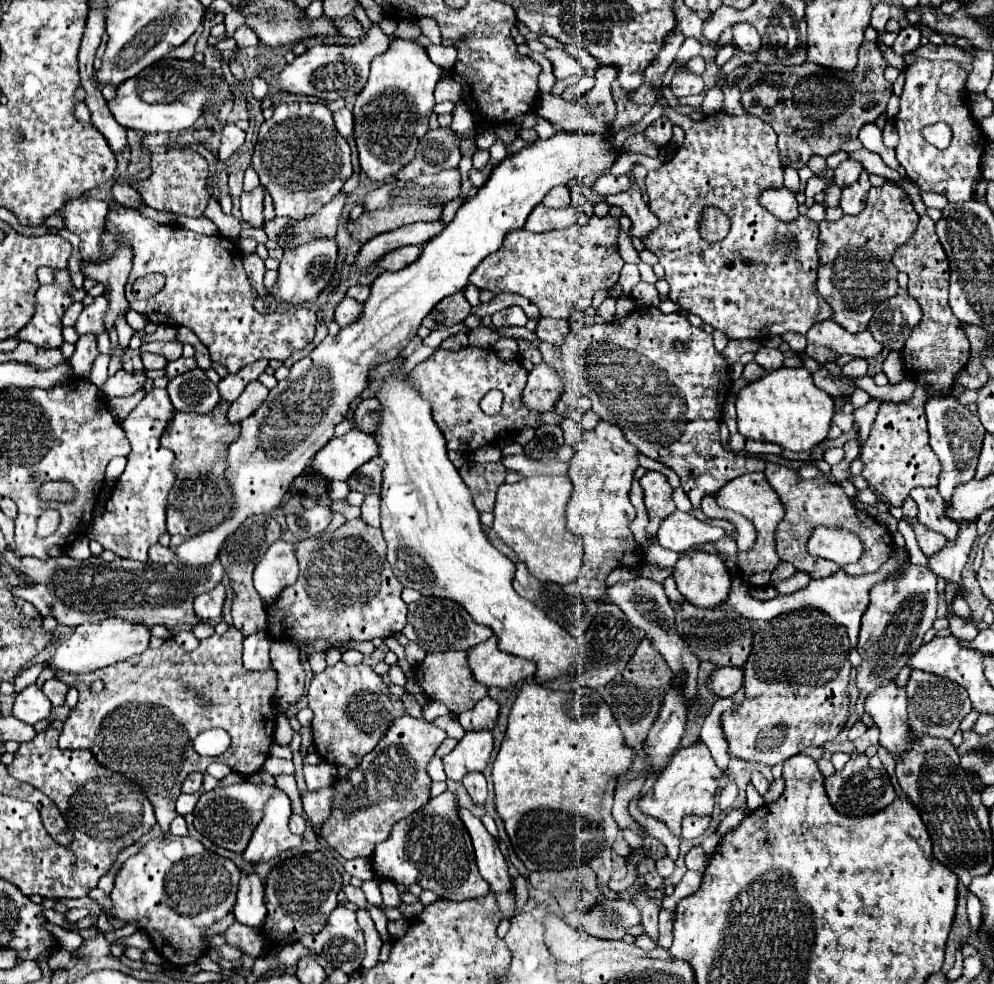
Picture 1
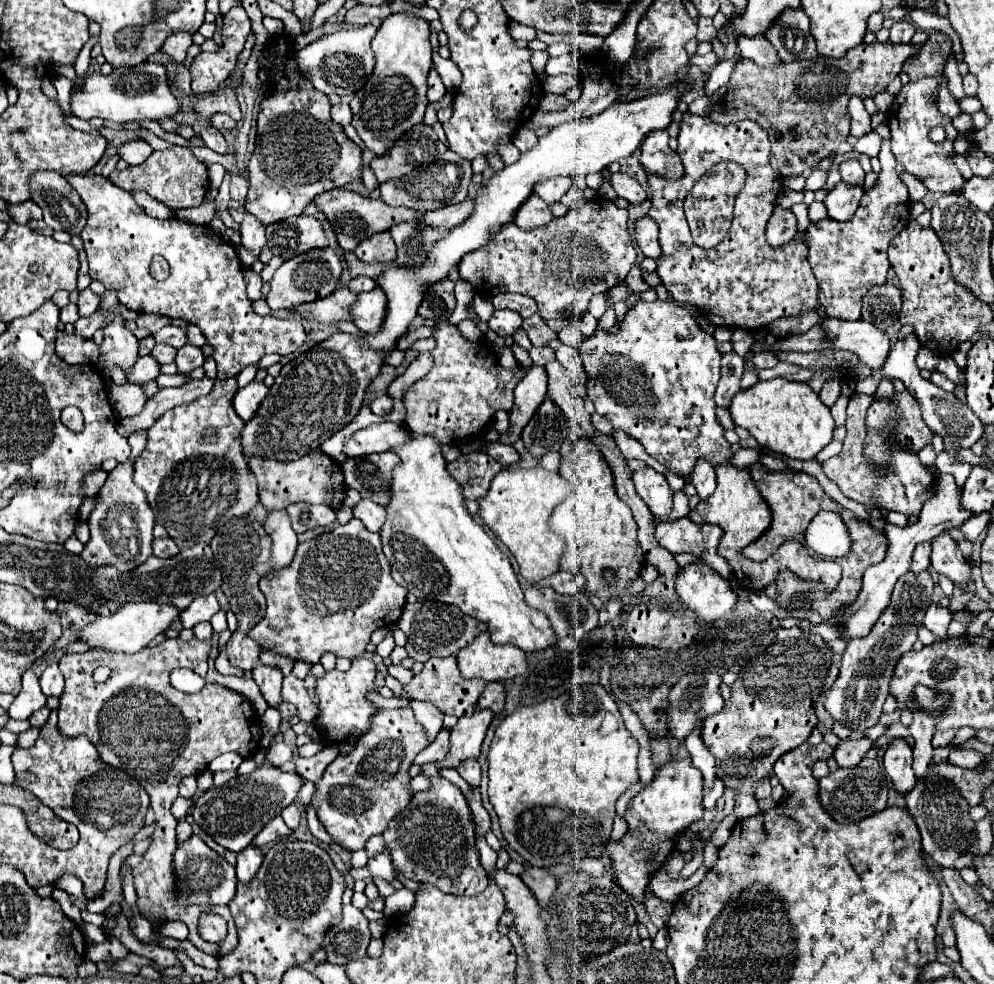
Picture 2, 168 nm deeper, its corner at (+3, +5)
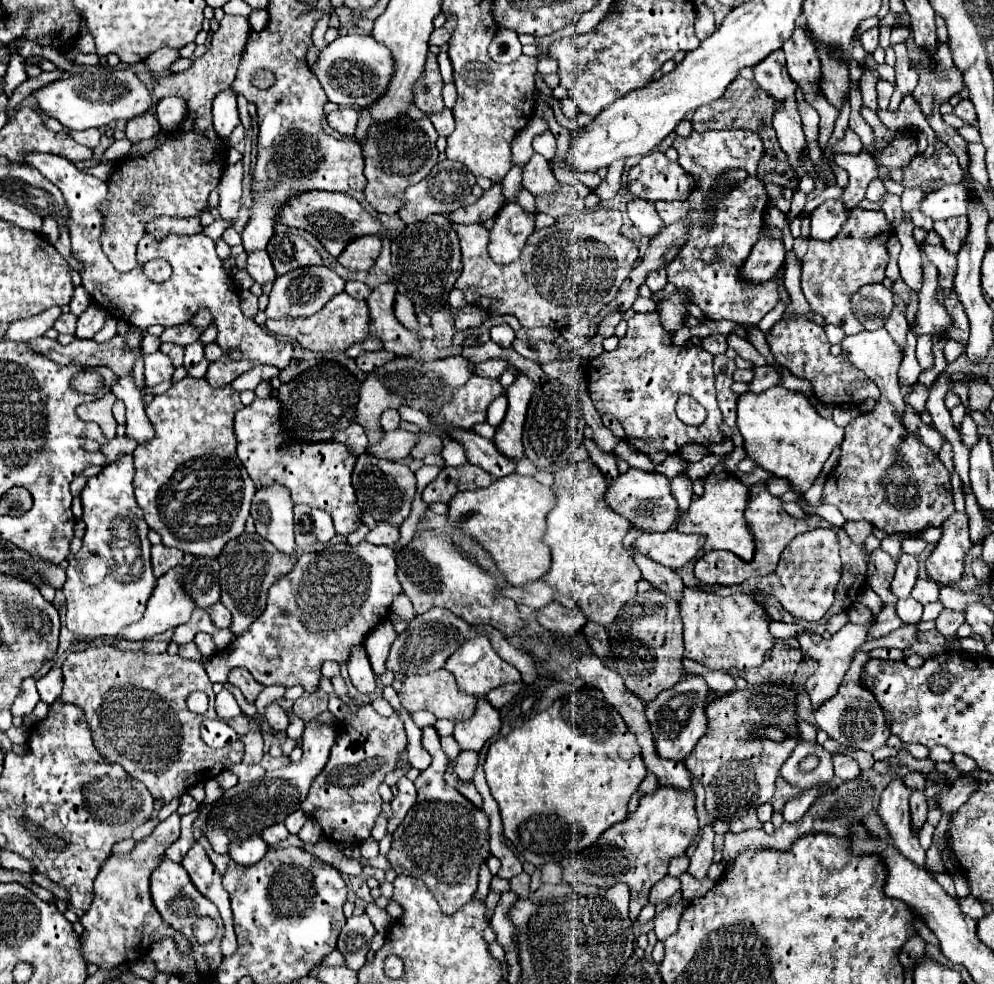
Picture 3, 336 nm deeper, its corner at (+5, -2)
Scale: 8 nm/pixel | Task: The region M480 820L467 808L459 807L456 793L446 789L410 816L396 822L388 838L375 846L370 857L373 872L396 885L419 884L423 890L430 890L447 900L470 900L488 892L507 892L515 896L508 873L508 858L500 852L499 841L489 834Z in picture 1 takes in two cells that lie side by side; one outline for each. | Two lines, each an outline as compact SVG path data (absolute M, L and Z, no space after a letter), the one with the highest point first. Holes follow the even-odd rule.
M446 789L410 816L396 822L388 838L375 846L370 857L373 872L396 885L419 884L423 890L430 890L447 900L470 900L491 892L477 868L472 839L458 808L456 793Z
M458 808L460 818L471 836L475 851L475 862L482 878L488 882L491 892L496 894L512 894L515 887L510 882L508 858L500 852L499 841L496 841L484 824L467 808Z

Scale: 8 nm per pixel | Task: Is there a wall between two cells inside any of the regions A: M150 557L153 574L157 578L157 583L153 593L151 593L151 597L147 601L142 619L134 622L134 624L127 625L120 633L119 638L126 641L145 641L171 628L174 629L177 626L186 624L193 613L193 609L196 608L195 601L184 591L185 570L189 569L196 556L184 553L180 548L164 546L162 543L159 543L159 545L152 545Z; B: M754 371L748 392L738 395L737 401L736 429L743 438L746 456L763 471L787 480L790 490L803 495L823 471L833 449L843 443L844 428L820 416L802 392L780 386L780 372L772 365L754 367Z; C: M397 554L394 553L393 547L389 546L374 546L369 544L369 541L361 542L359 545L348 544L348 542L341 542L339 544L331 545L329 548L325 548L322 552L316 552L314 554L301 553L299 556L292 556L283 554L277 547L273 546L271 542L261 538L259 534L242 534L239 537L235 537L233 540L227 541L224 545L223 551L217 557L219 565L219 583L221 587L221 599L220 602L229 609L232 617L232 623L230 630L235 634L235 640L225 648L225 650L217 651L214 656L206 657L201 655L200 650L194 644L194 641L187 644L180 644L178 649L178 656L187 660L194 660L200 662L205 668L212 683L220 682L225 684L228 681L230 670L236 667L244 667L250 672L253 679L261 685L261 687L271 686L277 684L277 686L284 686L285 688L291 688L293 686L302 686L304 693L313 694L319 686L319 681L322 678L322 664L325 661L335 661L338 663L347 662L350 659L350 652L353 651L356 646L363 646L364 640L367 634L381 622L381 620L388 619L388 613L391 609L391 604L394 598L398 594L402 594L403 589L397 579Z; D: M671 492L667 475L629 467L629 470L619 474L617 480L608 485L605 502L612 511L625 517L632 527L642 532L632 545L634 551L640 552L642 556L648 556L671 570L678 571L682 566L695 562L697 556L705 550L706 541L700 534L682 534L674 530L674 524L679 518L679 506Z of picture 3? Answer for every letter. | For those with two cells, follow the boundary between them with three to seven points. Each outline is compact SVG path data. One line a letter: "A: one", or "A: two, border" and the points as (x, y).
A: two, border (184, 553), (180, 564), (167, 570), (157, 579)
B: two, border (779, 386), (775, 385), (759, 392), (748, 391)
C: two, border (295, 557), (294, 566), (267, 591), (267, 599), (262, 612), (236, 637)
D: two, border (673, 529), (662, 532), (642, 533)

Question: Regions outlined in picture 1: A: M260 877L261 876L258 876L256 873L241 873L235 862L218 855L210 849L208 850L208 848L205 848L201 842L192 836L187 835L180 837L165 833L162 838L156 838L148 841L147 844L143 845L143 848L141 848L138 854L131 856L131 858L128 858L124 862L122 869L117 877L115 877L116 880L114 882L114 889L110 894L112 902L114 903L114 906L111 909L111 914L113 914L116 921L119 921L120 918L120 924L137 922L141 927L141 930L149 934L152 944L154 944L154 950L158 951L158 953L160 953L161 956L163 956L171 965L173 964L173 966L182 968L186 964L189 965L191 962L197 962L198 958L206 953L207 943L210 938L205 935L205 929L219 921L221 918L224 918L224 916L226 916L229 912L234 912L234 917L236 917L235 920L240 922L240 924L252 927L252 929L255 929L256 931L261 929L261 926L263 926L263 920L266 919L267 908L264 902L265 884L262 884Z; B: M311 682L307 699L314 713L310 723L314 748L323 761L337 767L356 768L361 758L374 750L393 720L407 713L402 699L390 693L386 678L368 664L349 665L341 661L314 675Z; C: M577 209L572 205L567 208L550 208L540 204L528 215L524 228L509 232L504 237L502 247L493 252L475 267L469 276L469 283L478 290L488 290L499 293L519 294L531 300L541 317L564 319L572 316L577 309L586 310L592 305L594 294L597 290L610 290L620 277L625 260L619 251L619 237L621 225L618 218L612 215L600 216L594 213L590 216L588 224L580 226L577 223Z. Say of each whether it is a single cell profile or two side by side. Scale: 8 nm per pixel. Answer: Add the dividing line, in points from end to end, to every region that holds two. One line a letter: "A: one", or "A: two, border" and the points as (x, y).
A: two, border (241, 873), (236, 892), (233, 910)
B: one
C: two, border (576, 223), (571, 223), (563, 228), (541, 232), (532, 232), (523, 228)

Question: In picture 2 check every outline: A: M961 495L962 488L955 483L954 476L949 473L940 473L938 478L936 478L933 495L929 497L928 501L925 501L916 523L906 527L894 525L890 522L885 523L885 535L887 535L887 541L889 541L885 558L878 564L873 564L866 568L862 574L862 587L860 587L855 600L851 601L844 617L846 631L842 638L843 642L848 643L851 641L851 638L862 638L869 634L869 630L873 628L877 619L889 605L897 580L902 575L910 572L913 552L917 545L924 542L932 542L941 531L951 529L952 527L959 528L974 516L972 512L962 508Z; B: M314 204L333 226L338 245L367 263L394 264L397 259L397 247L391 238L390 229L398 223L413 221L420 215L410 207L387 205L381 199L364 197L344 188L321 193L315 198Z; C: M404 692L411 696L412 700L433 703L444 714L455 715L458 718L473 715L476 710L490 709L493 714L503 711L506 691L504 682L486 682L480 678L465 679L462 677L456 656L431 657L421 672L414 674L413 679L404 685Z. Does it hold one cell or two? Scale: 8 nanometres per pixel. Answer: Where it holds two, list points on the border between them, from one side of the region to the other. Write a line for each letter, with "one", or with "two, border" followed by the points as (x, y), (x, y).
A: one
B: two, border (389, 232), (387, 230), (376, 232), (365, 238), (352, 252)
C: two, border (486, 682), (476, 700), (476, 709)

